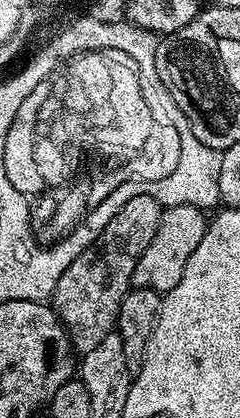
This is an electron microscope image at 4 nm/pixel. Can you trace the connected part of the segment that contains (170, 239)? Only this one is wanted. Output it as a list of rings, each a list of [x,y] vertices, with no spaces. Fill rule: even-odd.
[[[168,205],[163,208],[160,227],[156,227],[156,235],[152,235],[152,243],[144,247],[144,255],[140,255],[140,263],[136,263],[133,288],[151,289],[165,295],[180,283],[180,275],[184,275],[184,266],[192,251],[204,239],[208,217],[194,205]]]

